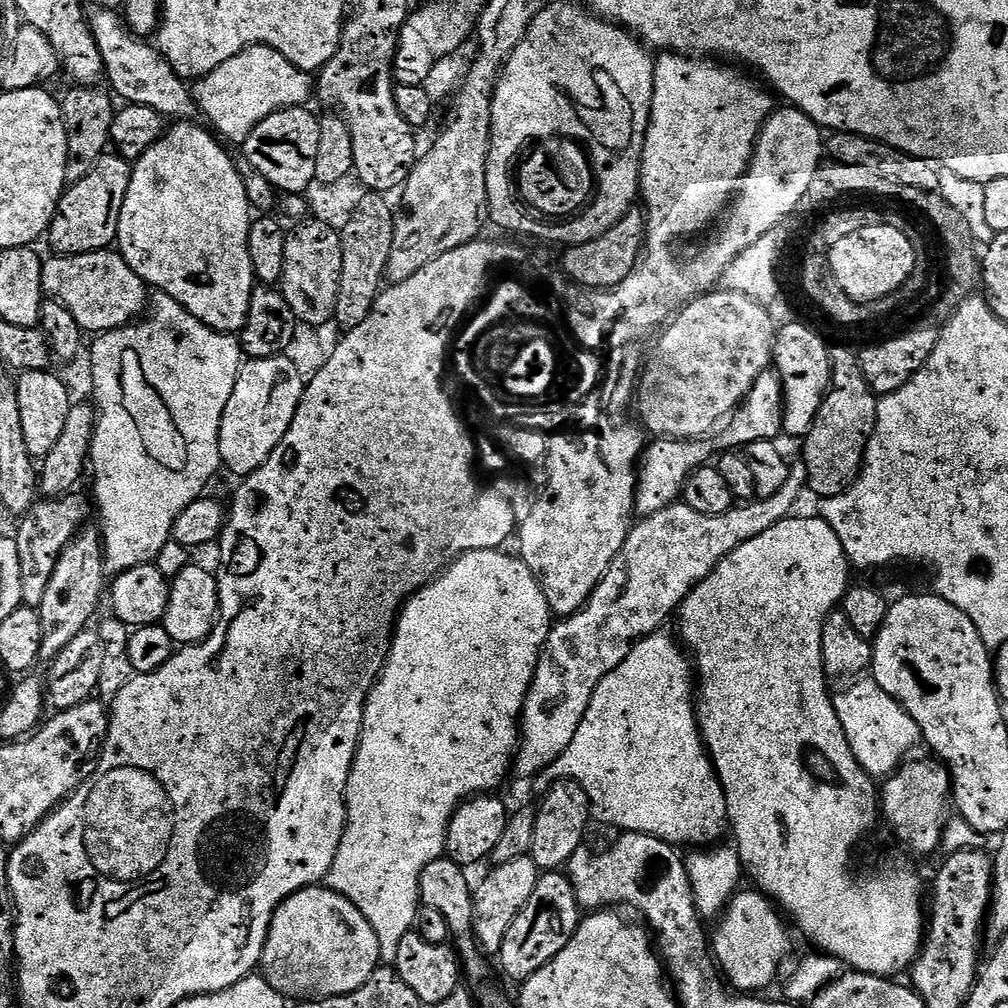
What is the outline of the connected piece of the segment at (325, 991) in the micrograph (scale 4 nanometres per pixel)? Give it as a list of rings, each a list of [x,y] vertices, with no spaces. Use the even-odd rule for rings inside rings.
[[[327,886],[303,888],[276,907],[268,927],[268,937],[264,943],[264,953],[260,959],[260,968],[264,981],[285,998],[304,996],[303,998],[323,998],[326,996],[345,996],[361,988],[381,967],[378,938],[366,918],[344,896],[339,896]]]

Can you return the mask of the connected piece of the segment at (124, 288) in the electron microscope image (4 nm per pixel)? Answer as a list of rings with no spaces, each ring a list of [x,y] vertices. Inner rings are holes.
[[[116,250],[87,252],[73,256],[49,255],[43,261],[41,286],[70,314],[85,333],[99,334],[125,328],[145,315],[150,304],[150,292],[144,280],[126,264]]]

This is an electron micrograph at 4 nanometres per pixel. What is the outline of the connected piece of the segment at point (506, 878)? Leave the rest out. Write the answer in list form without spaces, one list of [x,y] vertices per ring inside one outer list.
[[[531,855],[514,858],[514,862],[495,865],[493,872],[474,888],[474,922],[472,931],[477,944],[488,954],[499,953],[506,930],[518,918],[518,914],[530,902],[530,894],[534,894],[534,886],[539,882],[542,872],[537,868]]]

